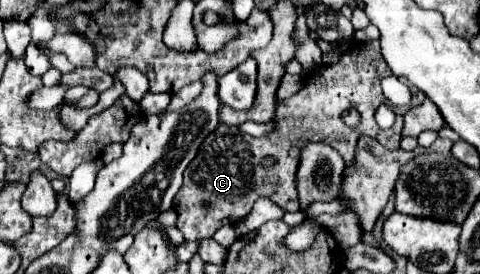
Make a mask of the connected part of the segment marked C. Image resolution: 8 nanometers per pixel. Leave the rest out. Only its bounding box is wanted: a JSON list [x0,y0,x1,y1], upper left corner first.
[173,40,407,238]

